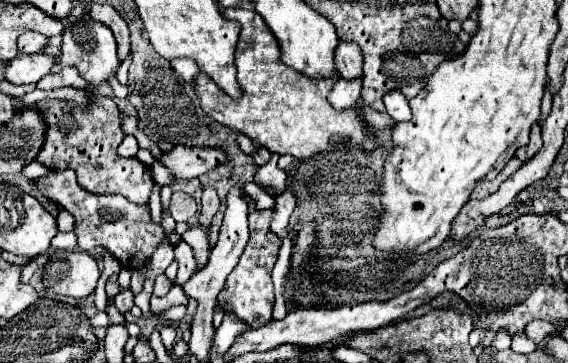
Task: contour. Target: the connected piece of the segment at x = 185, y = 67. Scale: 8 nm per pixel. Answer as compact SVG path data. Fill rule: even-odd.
M179 57L179 59L173 59L171 65L173 65L173 69L175 69L175 71L177 71L177 73L187 81L187 83L193 83L195 73L199 73L199 69L197 69L197 65L195 65L193 59Z

